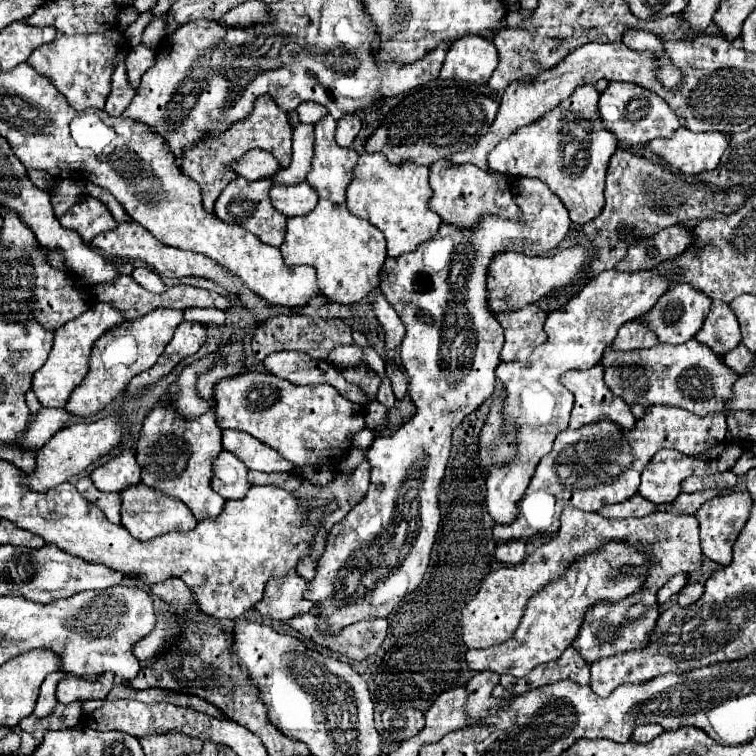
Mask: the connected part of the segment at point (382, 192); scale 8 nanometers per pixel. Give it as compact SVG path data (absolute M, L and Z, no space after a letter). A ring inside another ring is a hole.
M363 152L347 188L347 208L357 218L369 220L373 226L377 226L387 240L387 254L399 256L415 250L421 242L437 234L441 218L427 208L431 194L429 168L411 162L405 162L405 166L393 166L383 154Z

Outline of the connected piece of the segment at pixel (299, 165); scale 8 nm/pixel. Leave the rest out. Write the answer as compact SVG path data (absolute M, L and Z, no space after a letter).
M299 124L293 130L293 158L285 170L273 176L275 186L293 186L305 180L313 158L313 126Z

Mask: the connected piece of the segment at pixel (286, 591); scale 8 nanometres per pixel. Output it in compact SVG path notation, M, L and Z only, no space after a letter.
M289 572L285 576L271 578L265 586L265 596L259 606L255 606L261 614L275 618L275 620L291 620L299 614L313 612L317 614L319 604L305 600L307 580L301 578L297 572Z

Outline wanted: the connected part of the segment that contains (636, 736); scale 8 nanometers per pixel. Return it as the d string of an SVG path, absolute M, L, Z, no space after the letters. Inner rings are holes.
M643 724L643 726L637 726L635 732L633 732L633 740L635 742L649 742L653 738L657 738L659 734L663 734L663 726L657 726L657 724Z

